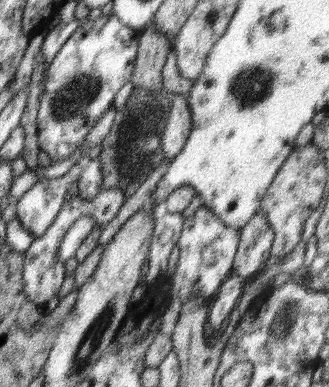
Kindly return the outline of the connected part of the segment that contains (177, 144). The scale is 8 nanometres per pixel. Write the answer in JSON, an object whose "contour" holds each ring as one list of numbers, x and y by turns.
{"contour":[[175,95,170,103,170,119,164,129,160,144,164,158,170,161,180,153,192,131,192,115,188,99,190,99,188,95]]}

